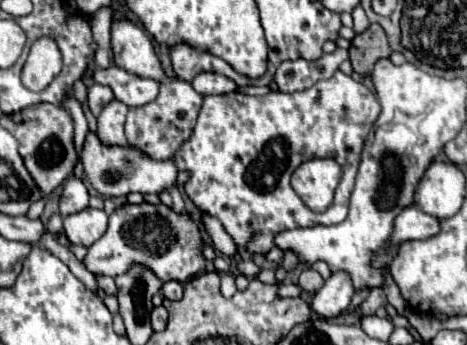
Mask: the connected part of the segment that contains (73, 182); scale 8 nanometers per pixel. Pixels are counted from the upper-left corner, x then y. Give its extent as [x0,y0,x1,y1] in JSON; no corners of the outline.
[60,176,88,216]

